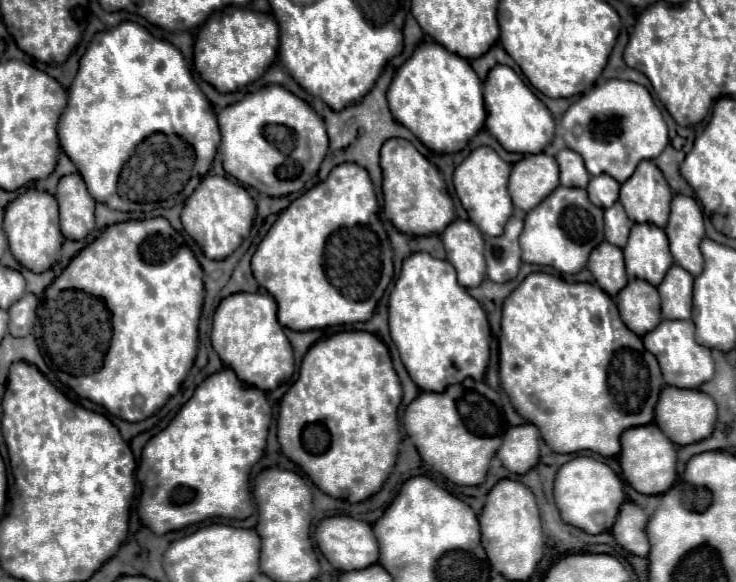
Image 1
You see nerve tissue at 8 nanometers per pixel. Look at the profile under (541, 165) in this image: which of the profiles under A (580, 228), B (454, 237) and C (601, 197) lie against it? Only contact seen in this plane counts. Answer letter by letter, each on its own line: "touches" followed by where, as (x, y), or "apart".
A: touches (541, 200)
B: apart
C: apart

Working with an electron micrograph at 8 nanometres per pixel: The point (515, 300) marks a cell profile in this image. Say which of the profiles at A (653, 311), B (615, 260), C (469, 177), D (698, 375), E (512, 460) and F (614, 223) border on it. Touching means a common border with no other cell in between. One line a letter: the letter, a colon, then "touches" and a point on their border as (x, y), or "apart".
A: touches (623, 321)
B: touches (603, 290)
C: apart
D: touches (656, 358)
E: touches (537, 429)
F: apart

